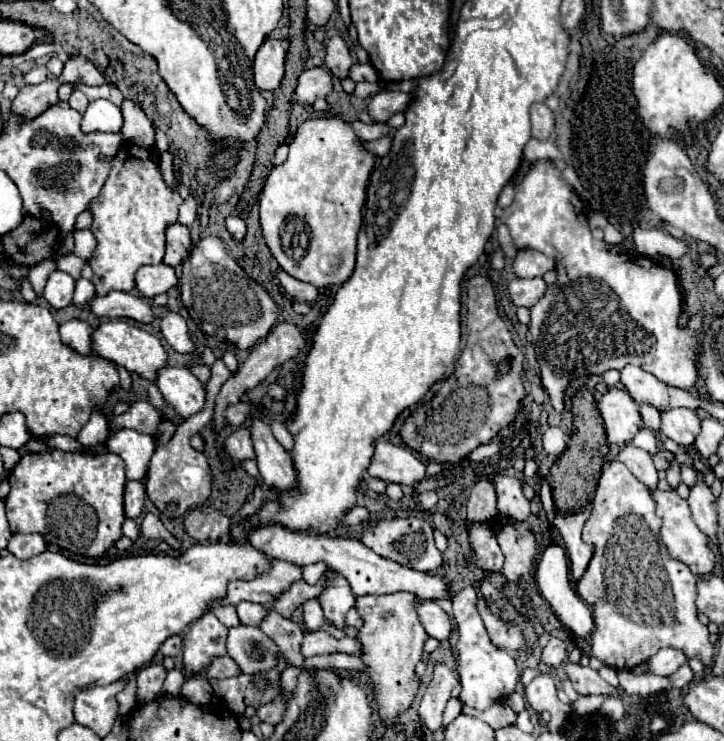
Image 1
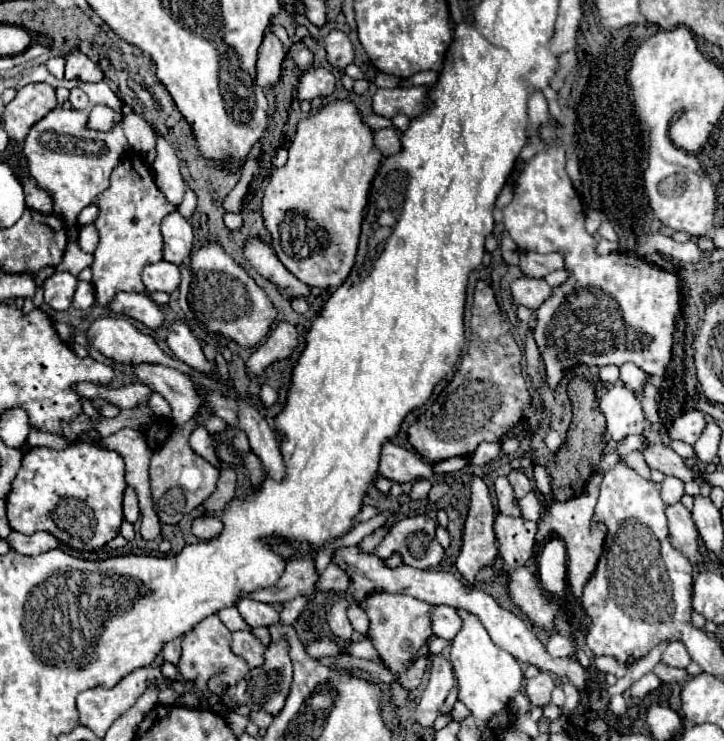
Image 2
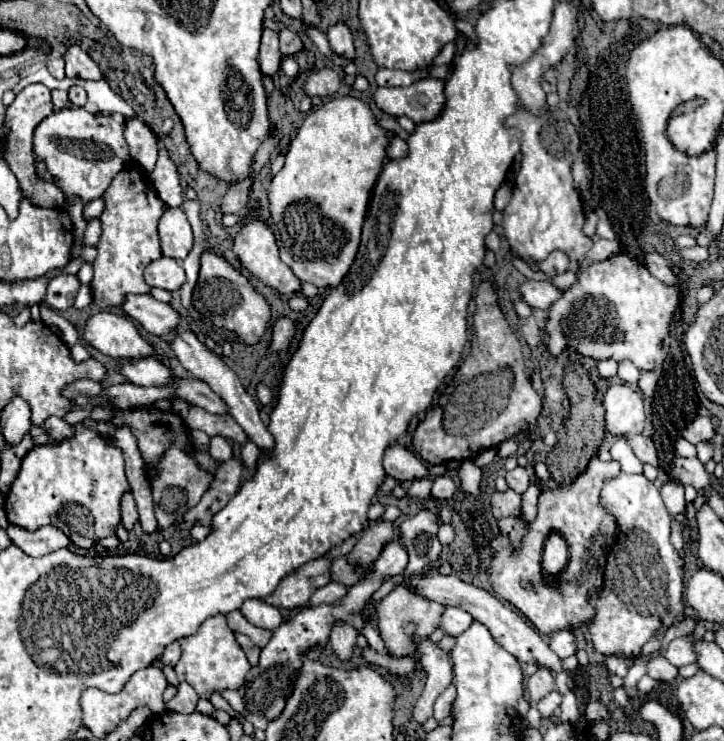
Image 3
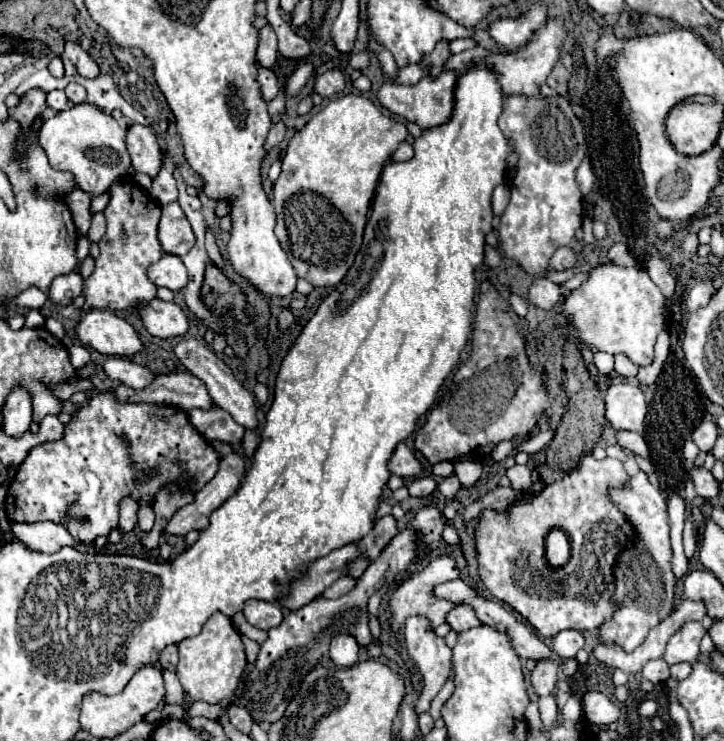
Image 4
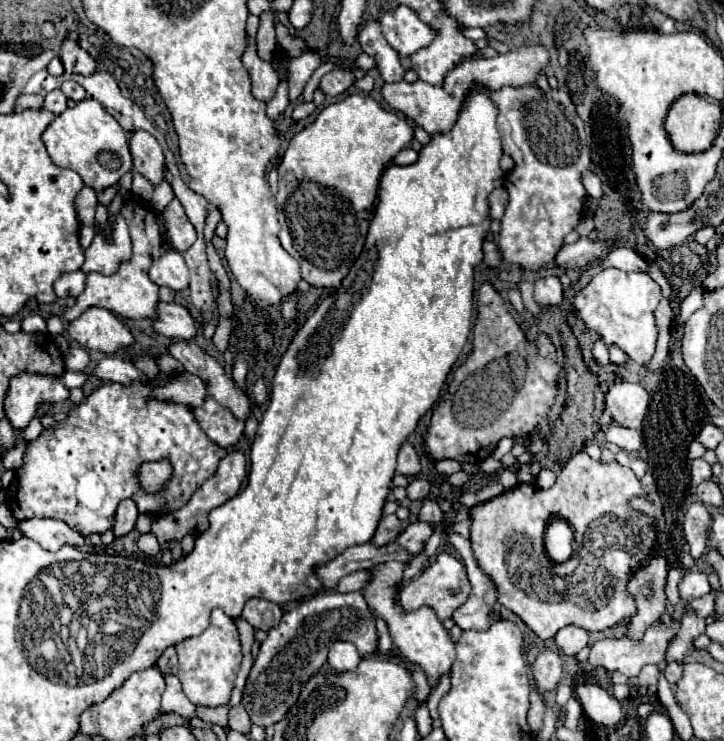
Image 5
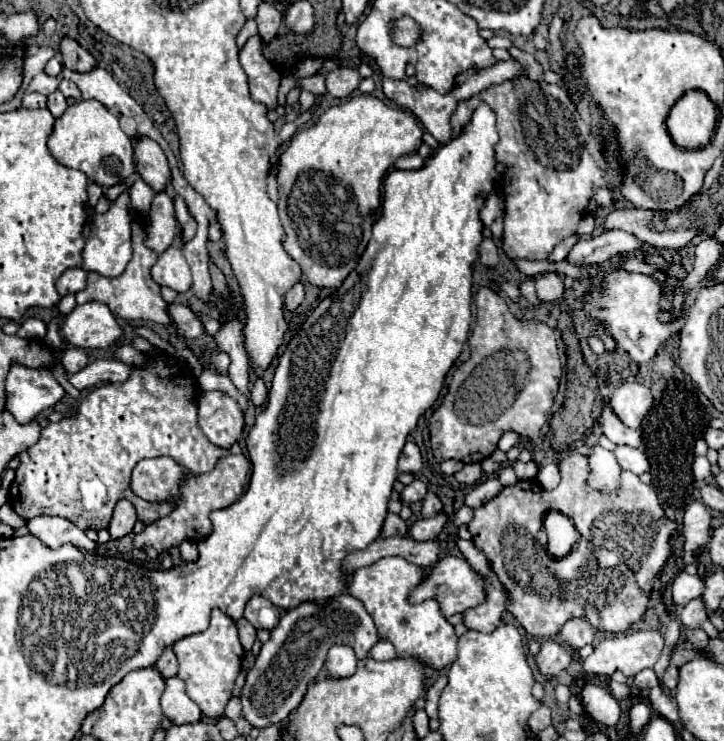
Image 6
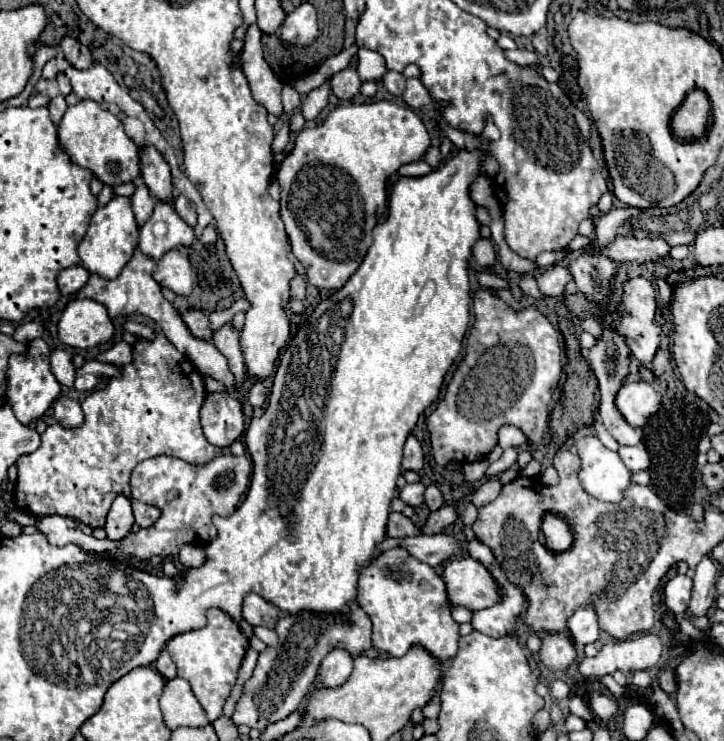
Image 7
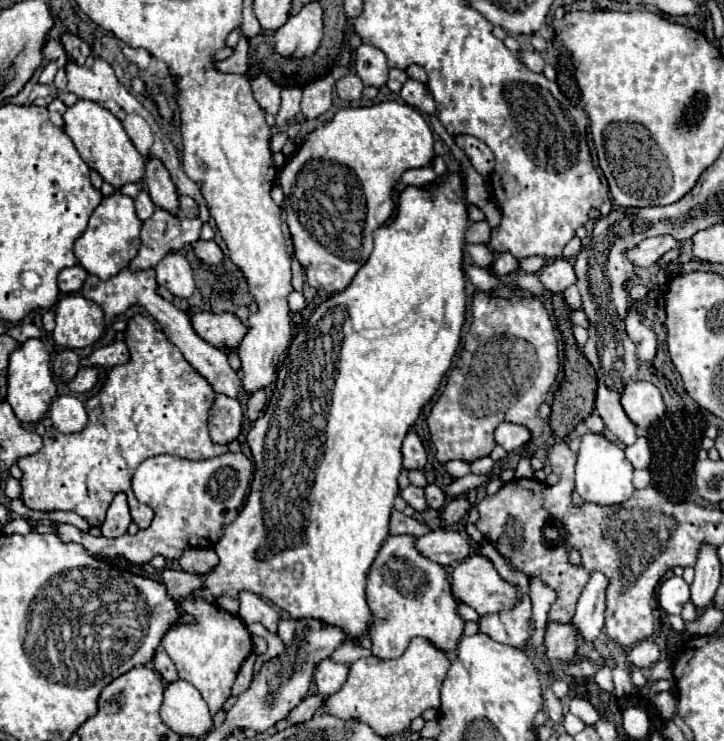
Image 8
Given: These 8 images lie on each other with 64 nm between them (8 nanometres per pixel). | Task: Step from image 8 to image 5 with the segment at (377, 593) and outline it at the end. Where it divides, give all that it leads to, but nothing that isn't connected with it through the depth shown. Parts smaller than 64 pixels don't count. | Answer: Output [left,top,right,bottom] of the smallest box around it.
[336,560,454,688]

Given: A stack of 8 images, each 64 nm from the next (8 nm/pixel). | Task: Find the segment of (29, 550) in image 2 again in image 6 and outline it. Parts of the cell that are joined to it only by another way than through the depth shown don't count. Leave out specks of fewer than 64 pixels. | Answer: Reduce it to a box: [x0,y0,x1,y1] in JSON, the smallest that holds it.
[26,516,98,552]

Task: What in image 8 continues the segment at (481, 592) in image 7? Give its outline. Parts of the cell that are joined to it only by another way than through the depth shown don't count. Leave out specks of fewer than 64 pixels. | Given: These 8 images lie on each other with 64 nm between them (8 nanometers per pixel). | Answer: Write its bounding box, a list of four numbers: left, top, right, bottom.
[452,554,520,616]

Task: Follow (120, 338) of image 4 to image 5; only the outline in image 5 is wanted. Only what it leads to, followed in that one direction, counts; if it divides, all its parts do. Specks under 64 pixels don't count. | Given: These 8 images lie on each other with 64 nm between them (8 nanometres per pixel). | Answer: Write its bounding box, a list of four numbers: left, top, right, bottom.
[68,306,134,354]

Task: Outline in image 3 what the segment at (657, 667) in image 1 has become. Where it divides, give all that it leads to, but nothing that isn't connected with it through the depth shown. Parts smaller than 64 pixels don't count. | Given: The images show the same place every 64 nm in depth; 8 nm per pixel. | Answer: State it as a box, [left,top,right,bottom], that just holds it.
[666,624,706,666]

